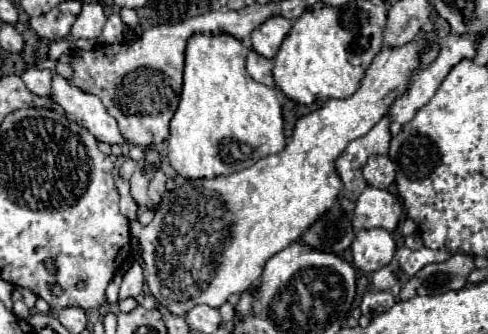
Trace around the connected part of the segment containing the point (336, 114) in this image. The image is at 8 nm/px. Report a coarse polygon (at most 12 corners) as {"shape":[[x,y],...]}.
{"shape":[[423,42],[297,120],[283,152],[185,180],[131,222],[157,306],[247,292],[341,190],[335,158]]}

